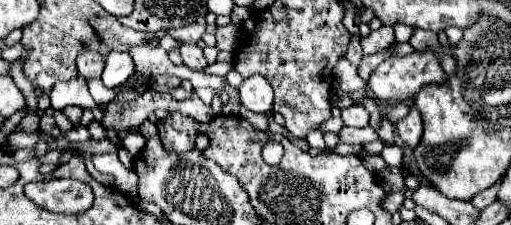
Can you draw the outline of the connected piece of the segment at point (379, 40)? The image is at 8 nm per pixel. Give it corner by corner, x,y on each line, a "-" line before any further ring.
382,25
378,31
372,31
368,37
362,39
362,49
366,55
370,55
388,49
392,43
394,43
394,29

